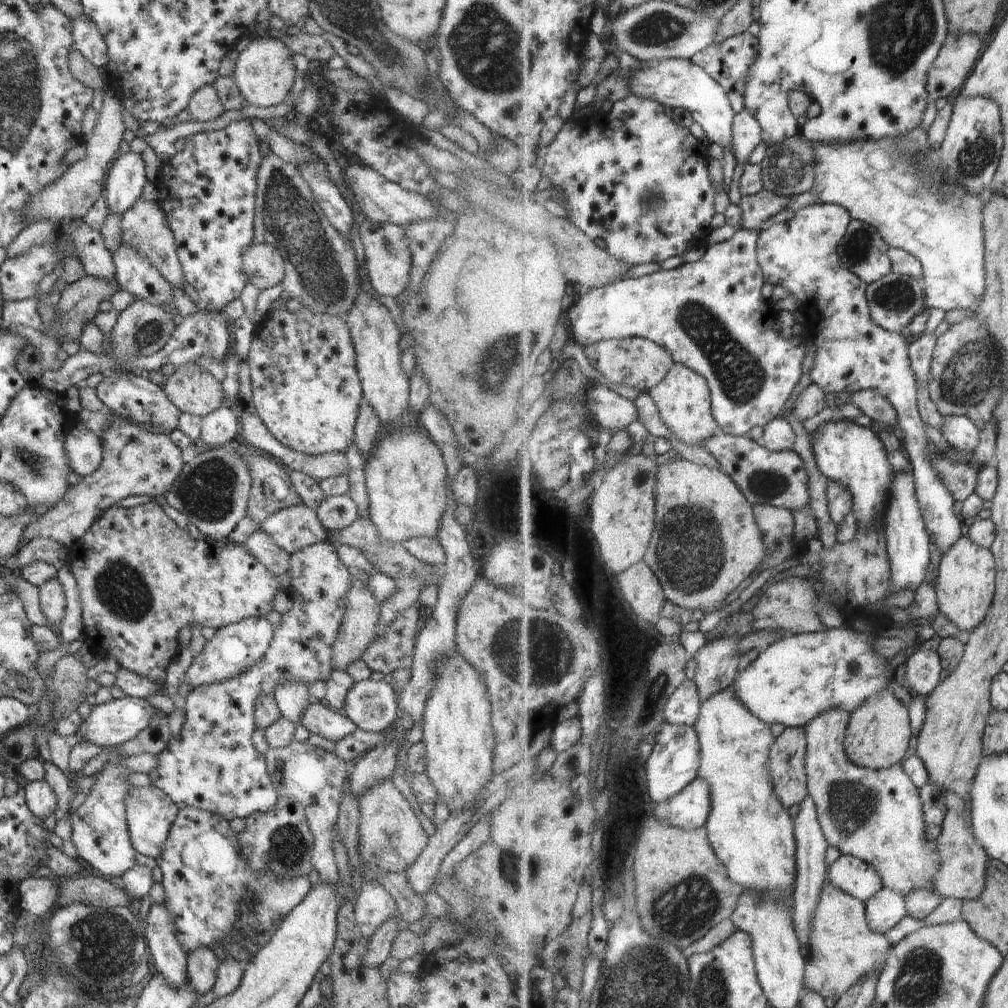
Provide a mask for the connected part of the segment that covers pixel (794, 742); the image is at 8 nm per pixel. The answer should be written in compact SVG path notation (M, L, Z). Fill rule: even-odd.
M787 727L771 752L771 773L782 802L790 808L809 797L809 735L807 727Z

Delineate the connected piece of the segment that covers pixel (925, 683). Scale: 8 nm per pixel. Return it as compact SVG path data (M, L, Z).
M938 650L916 651L906 663L909 687L922 695L931 695L940 682L938 672L943 664L942 655L939 655Z

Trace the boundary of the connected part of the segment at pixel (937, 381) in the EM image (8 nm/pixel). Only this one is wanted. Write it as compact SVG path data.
M972 316L951 325L939 338L929 380L931 398L942 416L966 415L986 423L994 420L1006 388L1002 384L1005 362L1005 351L997 339Z

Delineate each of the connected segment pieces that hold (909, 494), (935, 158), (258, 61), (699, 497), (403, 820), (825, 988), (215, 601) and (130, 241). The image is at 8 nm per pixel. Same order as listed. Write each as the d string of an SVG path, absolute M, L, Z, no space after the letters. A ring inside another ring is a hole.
M896 471L897 478L896 481L893 482L893 492L891 494L892 504L889 506L888 513L885 514L884 522L885 522L885 531L888 535L889 542L889 555L891 561L893 562L893 579L894 579L894 588L892 591L897 592L898 590L902 590L903 588L910 587L911 589L916 590L922 586L922 582L926 580L926 576L928 576L928 568L930 568L930 562L932 562L932 540L930 540L931 534L927 528L927 522L925 518L923 518L923 508L921 507L919 501L918 494L918 485L915 477L915 473L910 472L900 472Z
M919 126L912 133L901 134L901 137L888 137L887 139L873 139L866 137L865 139L854 139L852 142L838 141L837 143L814 142L817 150L817 185L814 193L820 197L823 202L836 203L844 205L853 214L854 219L860 219L872 226L875 226L889 242L892 247L898 247L917 256L924 265L927 292L927 304L933 309L942 309L946 312L950 310L966 309L968 312L974 310L981 301L984 293L988 293L989 272L986 266L987 253L987 234L985 231L984 209L987 205L988 198L980 198L980 196L970 193L969 190L960 183L957 183L954 177L951 177L947 170L943 167L943 150L935 146L930 140L929 130L924 130Z
M256 36L246 49L236 54L233 78L242 96L250 105L276 107L289 96L296 78L293 52L280 39Z
M684 459L683 461L672 461L663 464L659 469L660 472L657 478L658 530L654 534L654 542L650 545L645 561L653 567L654 572L661 578L667 598L675 605L688 611L695 608L700 608L706 612L713 610L720 604L724 604L726 600L732 599L752 579L752 575L755 574L762 561L770 556L765 543L765 534L762 532L760 524L758 524L756 506L750 502L741 486L722 468L713 469Z
M384 779L378 780L377 783L368 787L357 798L357 803L360 811L359 851L361 861L370 870L369 873L365 874L364 880L377 882L374 878L378 878L383 872L404 872L416 862L430 837L420 825L420 821L408 800L398 791L390 779Z
M826 881L821 899L813 922L813 933L811 936L811 958L808 959L808 968L805 972L805 986L814 992L823 994L826 998L836 996L841 999L858 982L868 977L870 973L878 969L884 970L895 947L888 936L871 928L868 922L868 906L853 894L836 886L832 881Z
M154 500L135 507L108 507L86 534L100 538L100 548L80 550L70 568L80 593L82 637L97 659L114 656L120 668L132 671L163 688L168 664L181 646L178 632L185 626L222 628L248 617L265 617L273 609L274 596L282 589L277 576L268 572L243 543L226 538L215 543L193 539L176 525Z
M143 197L138 198L125 213L121 214L121 231L122 243L133 247L141 255L145 255L171 286L184 291L184 284L187 283L187 280L177 255L175 236L165 212L157 201L146 200Z

